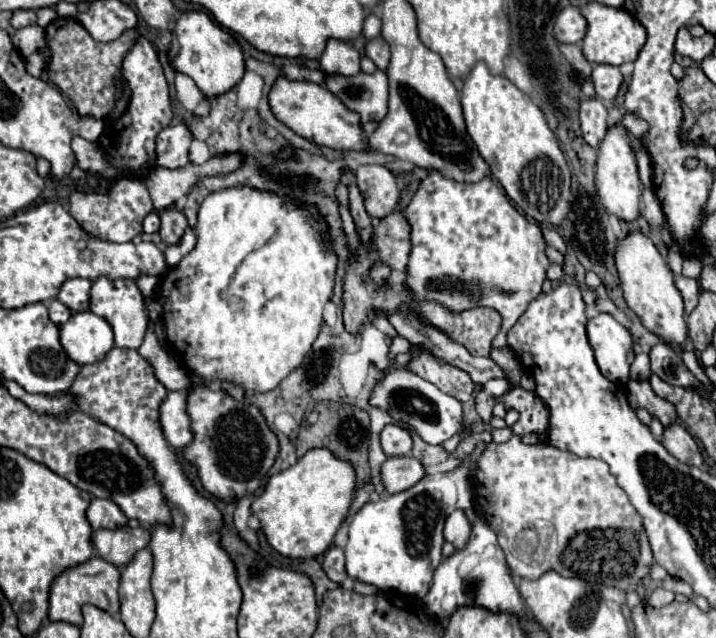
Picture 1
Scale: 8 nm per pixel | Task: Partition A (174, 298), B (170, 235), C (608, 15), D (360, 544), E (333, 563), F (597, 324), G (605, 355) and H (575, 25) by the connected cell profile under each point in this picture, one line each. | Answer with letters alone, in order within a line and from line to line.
A
B
C
D
E
F G
H

